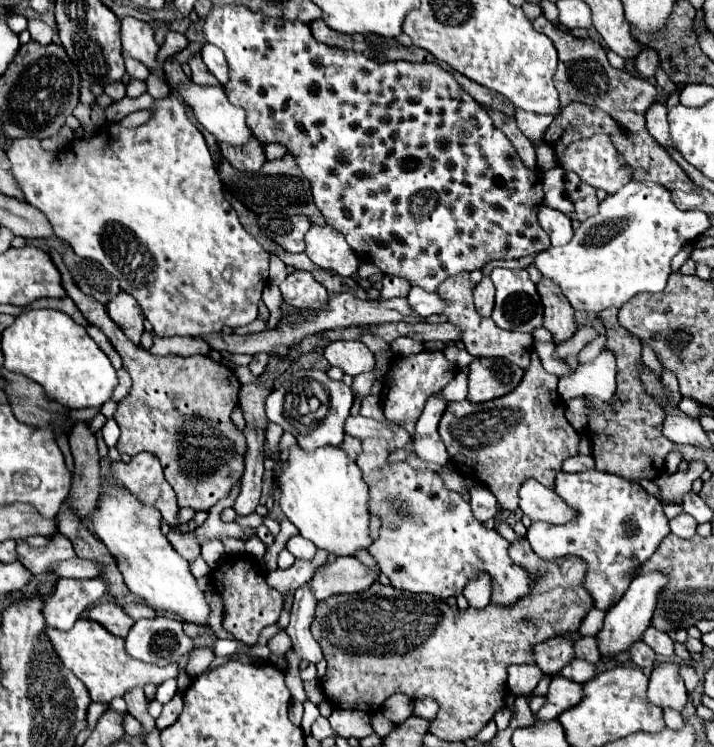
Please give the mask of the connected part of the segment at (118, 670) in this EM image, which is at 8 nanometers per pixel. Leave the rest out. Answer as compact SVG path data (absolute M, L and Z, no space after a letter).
M78 619L70 631L58 631L48 627L46 635L52 639L52 645L62 663L86 685L90 699L104 705L110 705L114 697L124 697L126 691L134 687L146 687L148 683L154 683L158 687L166 679L176 679L180 673L178 663L158 667L130 657L122 637L108 633L100 623L90 619Z

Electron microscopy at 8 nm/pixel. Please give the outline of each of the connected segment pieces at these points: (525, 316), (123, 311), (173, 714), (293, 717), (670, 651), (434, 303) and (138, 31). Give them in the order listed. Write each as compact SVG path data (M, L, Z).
M494 269L490 277L496 285L496 305L492 311L492 319L498 327L508 329L508 331L524 331L524 333L532 333L534 329L542 327L544 313L542 313L540 295L526 269L514 269L514 271Z
M120 291L116 297L112 297L112 301L106 305L108 315L112 317L112 321L126 333L126 337L134 343L140 341L140 335L144 331L142 323L144 323L144 315L142 309L138 305L138 301L130 295Z
M176 693L176 695L174 695L174 699L172 699L170 703L166 703L166 705L164 705L162 715L156 719L156 727L162 731L162 729L166 729L166 727L174 725L180 713L182 713L182 695L180 695L180 693Z
M292 701L289 707L288 715L289 719L292 721L293 724L295 724L296 726L301 725L303 713L304 713L303 703L299 701Z
M650 625L644 635L642 635L642 641L656 653L656 655L662 655L666 659L670 659L674 655L674 643L670 639L668 633L656 629L654 625Z
M412 287L406 301L408 301L410 309L420 317L436 315L436 313L442 311L442 299L436 293L428 293L428 291L420 289L420 287Z
M126 15L120 21L122 21L122 49L134 59L148 65L152 73L162 73L162 69L156 65L158 45L154 43L152 25L132 15Z

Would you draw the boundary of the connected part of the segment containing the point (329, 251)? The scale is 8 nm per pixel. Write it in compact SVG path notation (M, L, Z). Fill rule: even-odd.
M312 225L306 233L306 255L322 269L350 277L358 271L358 255L332 225Z

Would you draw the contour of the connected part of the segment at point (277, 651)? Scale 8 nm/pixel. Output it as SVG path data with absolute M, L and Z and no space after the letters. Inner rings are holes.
M286 631L276 633L276 635L268 641L268 649L270 649L274 655L284 657L284 655L292 649L292 641L290 641L290 637L286 635Z

